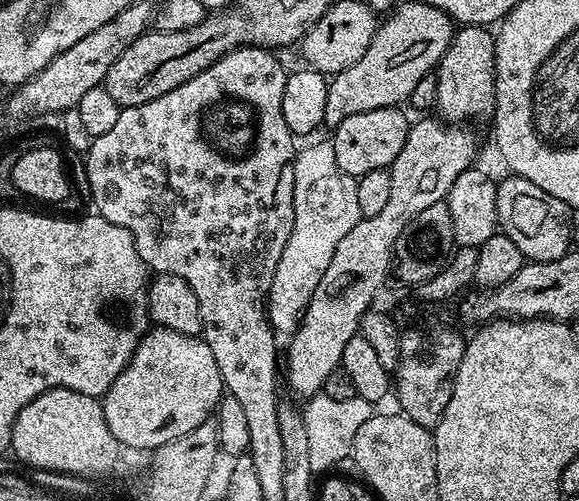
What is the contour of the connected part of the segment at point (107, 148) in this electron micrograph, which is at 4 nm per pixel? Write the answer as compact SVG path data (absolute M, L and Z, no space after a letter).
M240 46L228 52L220 60L216 60L204 72L192 76L180 88L172 88L172 92L164 92L164 96L156 96L156 100L148 100L148 104L124 106L120 116L116 116L116 125L104 136L93 139L90 148L84 154L86 159L86 182L90 185L90 194L94 197L93 209L101 218L112 224L120 224L132 236L136 252L140 252L140 260L147 271L154 274L180 276L196 292L196 304L200 304L200 320L202 321L201 338L212 348L212 356L216 356L216 368L220 368L222 385L226 394L236 396L237 402L244 407L248 419L248 436L250 437L249 453L254 456L260 476L264 480L281 479L282 461L284 460L284 444L280 440L280 424L278 408L280 397L274 389L280 386L280 346L276 331L270 325L270 316L266 313L266 299L270 296L272 276L276 276L276 264L280 264L280 256L288 244L288 236L292 236L294 223L294 156L296 153L295 135L291 134L288 124L284 124L282 101L284 100L284 84L286 83L287 67L282 67L273 58L269 49L260 46Z

